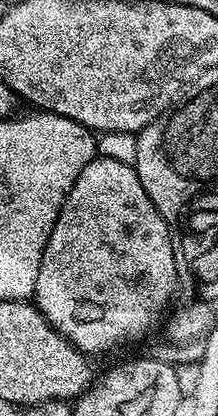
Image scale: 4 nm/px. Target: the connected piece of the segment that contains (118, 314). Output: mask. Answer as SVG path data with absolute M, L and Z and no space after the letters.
M102 157L93 158L84 168L84 172L80 172L80 176L72 184L62 205L60 216L48 236L48 244L44 248L44 256L40 264L40 276L36 276L36 288L32 295L34 305L48 320L48 324L52 324L52 328L56 328L56 332L60 336L67 338L74 347L87 356L98 354L101 350L110 350L113 346L120 345L121 342L130 342L133 338L144 337L157 324L158 317L162 313L164 313L163 315L167 313L166 305L169 304L174 290L176 294L176 287L180 282L180 262L176 254L174 258L176 247L170 225L160 216L160 212L152 204L152 200L148 200L148 192L144 192L144 184L140 184L140 176L134 171L134 167L129 161L121 162L118 158Z

